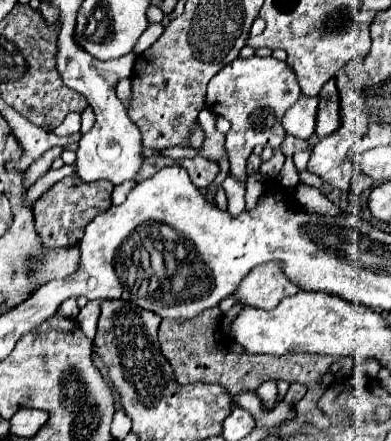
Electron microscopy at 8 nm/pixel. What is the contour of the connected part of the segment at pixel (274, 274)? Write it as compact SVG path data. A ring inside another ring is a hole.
M257 266L233 292L239 304L271 310L277 306L277 302L285 296L293 296L299 292L299 288L283 278L283 270L279 266Z

